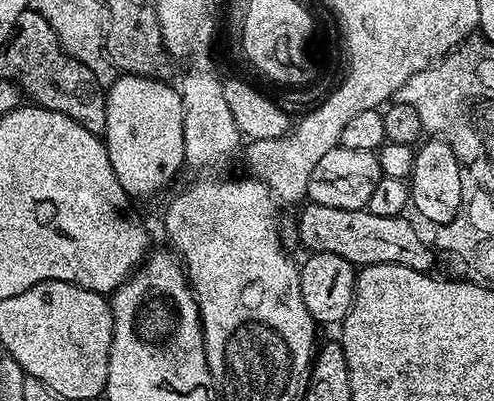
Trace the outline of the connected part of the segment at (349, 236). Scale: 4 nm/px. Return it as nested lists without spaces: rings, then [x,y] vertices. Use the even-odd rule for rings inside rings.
[[[307,202],[300,210],[302,211],[298,219],[296,219],[296,226],[298,228],[298,240],[301,246],[304,245],[306,247],[305,250],[307,252],[313,253],[319,251],[320,253],[336,253],[336,257],[344,257],[344,261],[353,263],[359,268],[371,267],[372,265],[376,265],[377,263],[395,263],[396,265],[404,265],[408,269],[416,269],[417,271],[425,272],[429,272],[431,268],[433,268],[430,266],[432,266],[434,263],[435,252],[432,250],[432,247],[432,252],[430,252],[429,245],[426,244],[420,236],[418,236],[417,229],[414,228],[408,220],[406,220],[406,217],[376,217],[376,213],[372,213],[369,209],[363,209],[360,211],[353,211],[352,209],[332,209],[332,205],[320,205],[319,203],[312,202]]]

